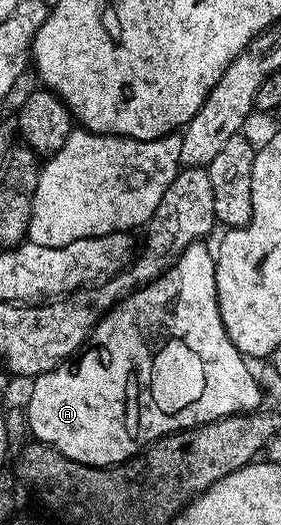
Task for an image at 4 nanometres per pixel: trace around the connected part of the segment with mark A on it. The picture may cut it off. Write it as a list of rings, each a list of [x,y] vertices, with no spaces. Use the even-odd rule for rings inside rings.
[[[199,242],[188,246],[180,254],[180,258],[175,264],[152,282],[142,285],[135,292],[130,293],[124,299],[119,300],[98,325],[90,332],[90,337],[82,345],[76,358],[64,360],[60,366],[56,366],[50,372],[37,377],[33,381],[34,389],[30,392],[30,401],[24,404],[24,424],[30,427],[30,432],[35,441],[39,444],[47,444],[55,448],[60,454],[72,458],[81,464],[91,464],[97,468],[107,468],[110,464],[123,464],[125,460],[131,460],[138,455],[140,446],[149,445],[161,436],[167,436],[169,432],[182,432],[186,428],[195,428],[201,424],[207,424],[213,420],[219,420],[225,416],[237,416],[239,414],[249,414],[259,407],[258,404],[264,397],[263,389],[260,387],[260,380],[254,377],[254,372],[249,368],[247,357],[228,338],[226,329],[227,321],[222,320],[222,308],[218,305],[220,293],[218,283],[214,277],[215,253],[209,243]]]

